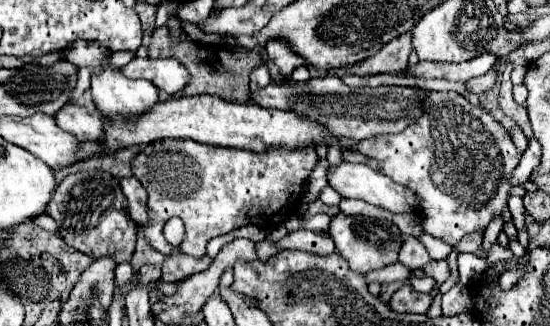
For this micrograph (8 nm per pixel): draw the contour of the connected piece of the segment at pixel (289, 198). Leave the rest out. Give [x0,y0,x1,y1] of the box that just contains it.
[132,139,318,259]

